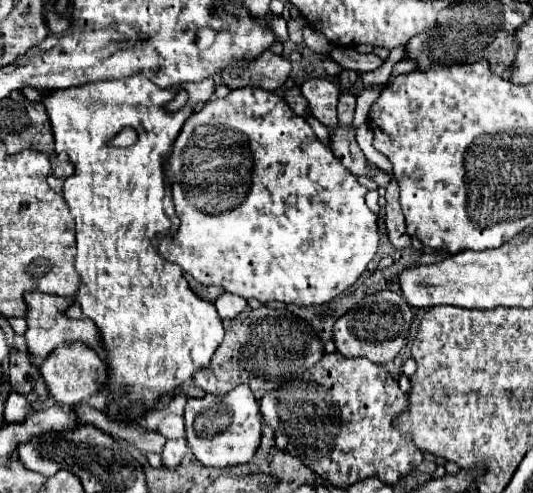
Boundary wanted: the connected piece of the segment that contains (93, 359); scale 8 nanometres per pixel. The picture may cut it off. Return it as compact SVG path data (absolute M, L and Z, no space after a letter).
M66 342L60 344L48 358L44 358L40 366L40 374L48 386L50 398L54 398L60 404L74 406L82 400L88 400L92 394L96 394L106 384L106 364L104 360L86 344L82 342Z

